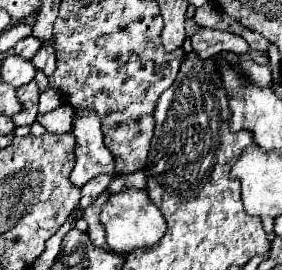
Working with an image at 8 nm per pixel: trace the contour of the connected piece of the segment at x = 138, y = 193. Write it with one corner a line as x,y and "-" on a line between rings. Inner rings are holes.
126,189
118,195
110,195
108,201
102,205
100,221
106,229
106,241
108,241
110,249
118,251
118,253
132,253
136,249
150,249
166,233
166,219
162,217
160,209
150,201
146,189

